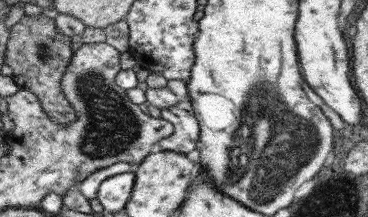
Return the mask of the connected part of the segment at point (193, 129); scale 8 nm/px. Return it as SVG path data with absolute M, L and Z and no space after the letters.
M179 100L176 104L168 108L160 108L160 118L167 120L172 126L172 132L166 138L160 139L156 143L157 150L176 151L182 154L187 154L190 150L194 150L196 141L199 135L199 124L194 116L193 108L188 100Z

